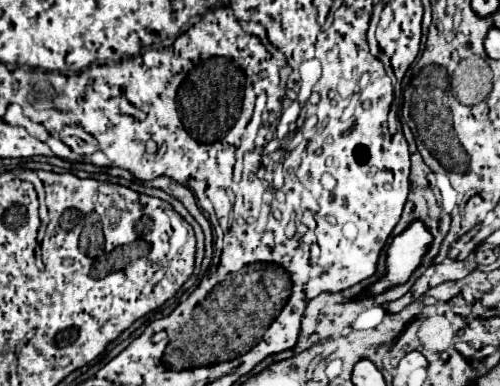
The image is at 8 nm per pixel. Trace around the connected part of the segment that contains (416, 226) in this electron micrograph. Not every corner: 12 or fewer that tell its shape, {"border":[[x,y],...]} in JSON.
{"border":[[421,220],[389,244],[385,274],[355,298],[405,284],[429,252]]}

